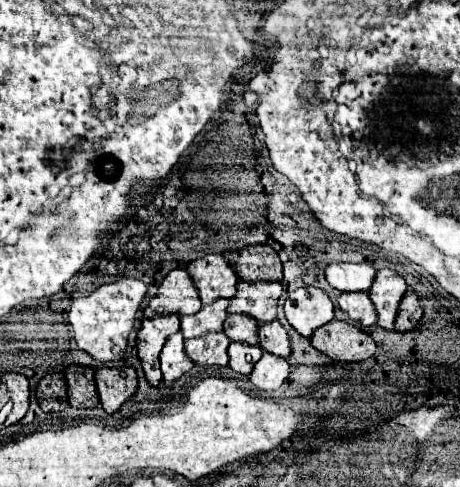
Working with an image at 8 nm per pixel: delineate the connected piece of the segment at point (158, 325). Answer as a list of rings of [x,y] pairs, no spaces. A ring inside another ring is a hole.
[[[167,314],[167,316],[155,316],[145,318],[143,326],[139,330],[137,338],[137,354],[143,364],[145,378],[151,386],[161,384],[161,370],[159,370],[159,352],[165,344],[165,340],[179,330],[179,316]]]

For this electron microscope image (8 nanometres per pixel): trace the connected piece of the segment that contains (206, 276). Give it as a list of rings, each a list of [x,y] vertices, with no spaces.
[[[207,254],[187,264],[187,272],[203,304],[209,304],[217,298],[233,298],[237,292],[235,286],[239,278],[221,254]]]

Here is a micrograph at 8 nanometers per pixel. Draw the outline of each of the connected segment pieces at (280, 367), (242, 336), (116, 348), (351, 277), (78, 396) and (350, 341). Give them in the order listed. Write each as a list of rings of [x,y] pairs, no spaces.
[[[265,352],[261,356],[261,360],[255,364],[253,368],[253,374],[249,376],[249,380],[257,386],[257,388],[263,388],[263,390],[277,390],[289,376],[289,366],[287,366],[287,360],[283,358],[275,358],[273,354]]]
[[[229,314],[223,328],[223,332],[233,342],[245,342],[245,344],[257,344],[257,330],[259,324],[253,318],[243,314]]]
[[[123,278],[113,284],[99,286],[93,294],[73,300],[69,310],[69,324],[73,326],[75,340],[83,352],[99,362],[121,360],[127,348],[127,338],[135,324],[135,314],[141,300],[147,296],[147,286],[135,278]]]
[[[329,264],[325,270],[327,282],[339,292],[367,292],[375,278],[375,268],[363,264]]]
[[[69,366],[65,370],[65,378],[67,378],[67,396],[69,396],[69,404],[73,408],[95,408],[99,404],[99,394],[97,394],[97,386],[95,386],[95,372],[91,368],[85,366]]]
[[[331,320],[327,326],[317,328],[311,336],[311,344],[339,362],[361,362],[375,354],[375,342],[369,334],[339,320]]]

